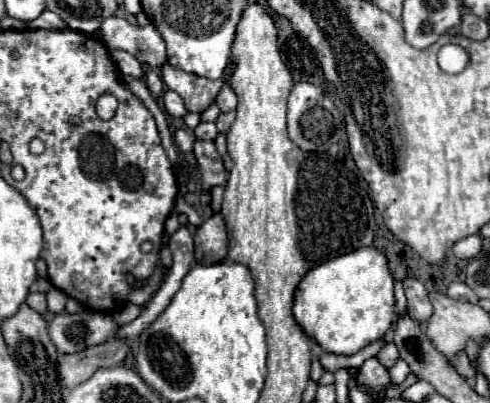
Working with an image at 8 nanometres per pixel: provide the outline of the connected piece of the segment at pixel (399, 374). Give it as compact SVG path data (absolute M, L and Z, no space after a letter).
M397 360L391 368L389 368L389 376L391 376L391 380L395 382L395 384L401 384L407 376L409 376L409 366L405 364L405 360Z

